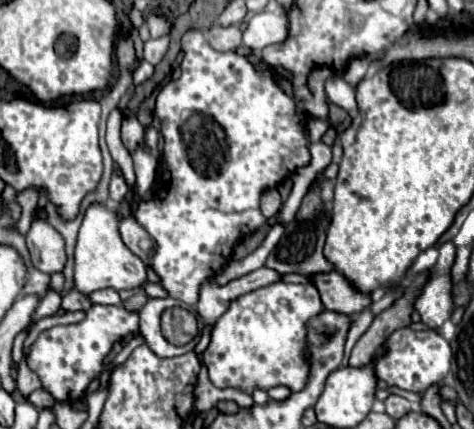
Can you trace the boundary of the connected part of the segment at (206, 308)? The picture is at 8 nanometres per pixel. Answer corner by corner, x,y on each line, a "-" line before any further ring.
261,267
241,279
227,283
225,287
215,285
215,281
207,281
201,289
199,303
197,303
199,315
205,321
205,325
215,327
217,319
229,309
233,299
239,299
245,293
251,293
259,287
265,287
277,281
283,281
283,275
279,271
273,271
271,267

